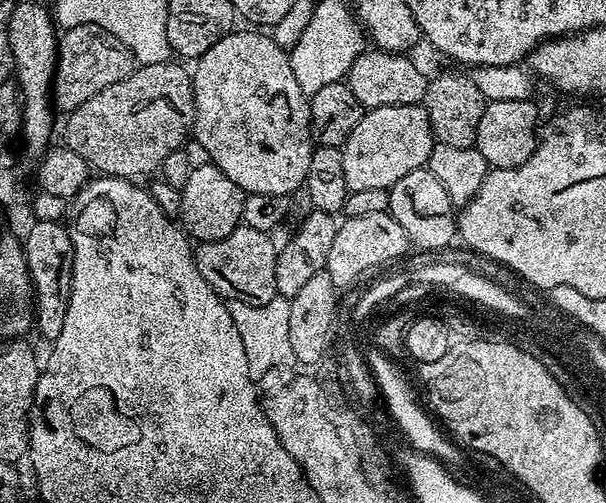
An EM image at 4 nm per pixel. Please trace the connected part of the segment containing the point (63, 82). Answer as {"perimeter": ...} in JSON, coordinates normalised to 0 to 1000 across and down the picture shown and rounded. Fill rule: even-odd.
{"perimeter":[[[139,48],[111,60],[96,80],[96,125],[89,137],[86,173],[87,209],[102,223],[122,219],[139,207],[145,191],[158,191],[158,183],[172,183],[172,175],[205,159],[205,151],[216,147],[223,135],[221,105],[198,87],[191,72],[172,64],[172,56]]]}

